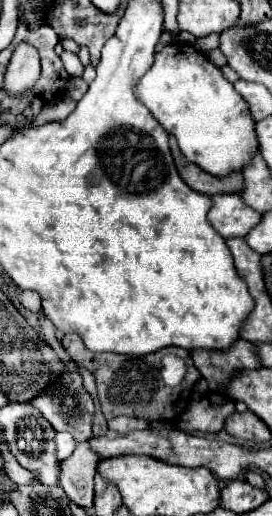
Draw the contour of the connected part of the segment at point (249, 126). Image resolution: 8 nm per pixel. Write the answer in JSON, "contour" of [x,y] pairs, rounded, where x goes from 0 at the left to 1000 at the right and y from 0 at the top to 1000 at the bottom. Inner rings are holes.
{"contour":[[[614,85],[599,97],[570,105],[563,128],[533,140],[533,147],[496,163],[496,186],[518,194],[577,229],[577,236],[629,256],[673,302],[746,326],[768,337],[835,337],[842,329],[886,329],[886,314],[915,306],[915,298],[938,298],[938,236],[915,229],[915,205],[886,190],[886,182],[864,178],[857,163],[820,147],[813,132],[790,128],[754,105],[739,105],[724,93],[695,85]]]}

